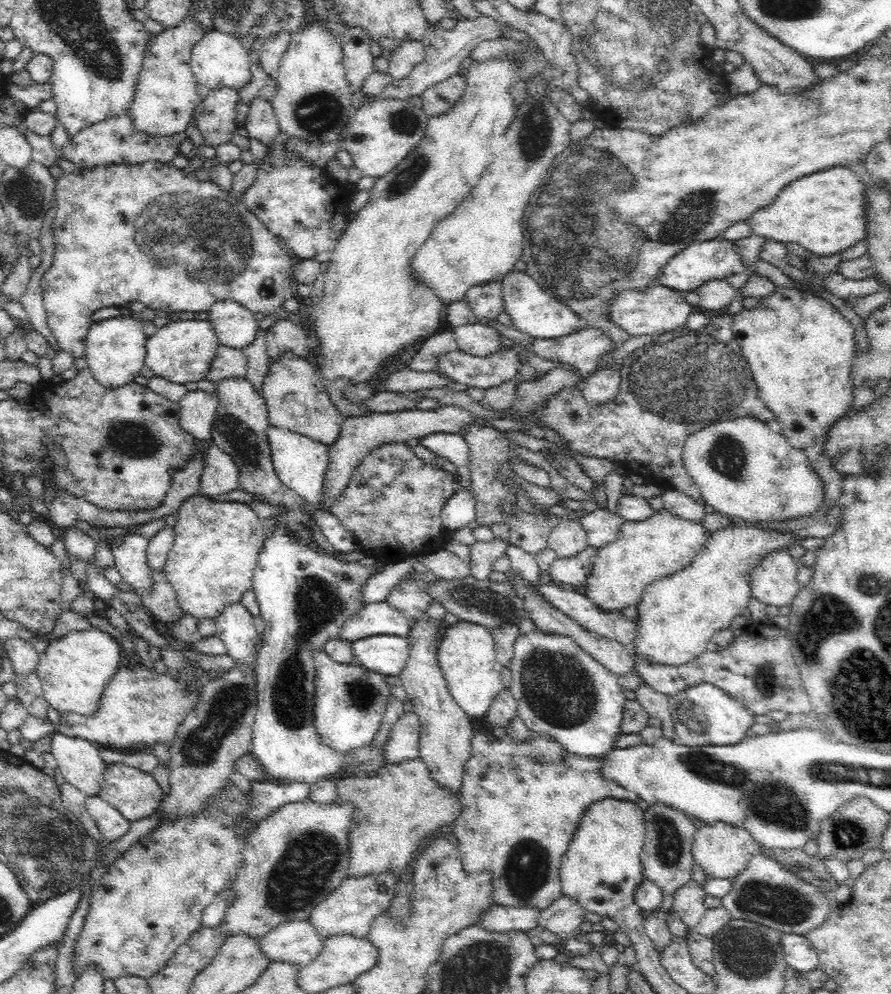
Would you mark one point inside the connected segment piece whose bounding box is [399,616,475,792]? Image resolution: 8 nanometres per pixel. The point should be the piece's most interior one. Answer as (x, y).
(446, 732)

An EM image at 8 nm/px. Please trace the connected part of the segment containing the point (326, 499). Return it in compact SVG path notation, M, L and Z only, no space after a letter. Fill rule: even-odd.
M440 405L436 410L418 410L416 408L393 413L370 413L367 416L348 417L342 422L340 436L334 444L329 445L328 452L330 463L325 471L325 484L323 487L323 500L318 505L318 510L328 511L342 496L348 480L360 462L370 454L372 449L384 443L404 443L411 438L423 438L436 432L444 434L459 434L470 425L478 425L474 421L474 414L461 407Z

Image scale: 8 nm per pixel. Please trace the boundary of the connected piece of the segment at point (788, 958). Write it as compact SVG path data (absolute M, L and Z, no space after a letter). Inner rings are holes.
M783 934L782 951L785 962L804 974L817 969L819 958L804 935Z

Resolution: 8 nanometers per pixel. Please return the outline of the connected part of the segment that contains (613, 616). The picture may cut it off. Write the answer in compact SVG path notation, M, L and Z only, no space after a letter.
M553 582L535 585L544 601L552 604L556 611L571 618L576 624L595 632L604 638L612 639L630 647L639 628L639 621L629 621L620 611L606 612L596 607L596 603L585 595L559 588Z

